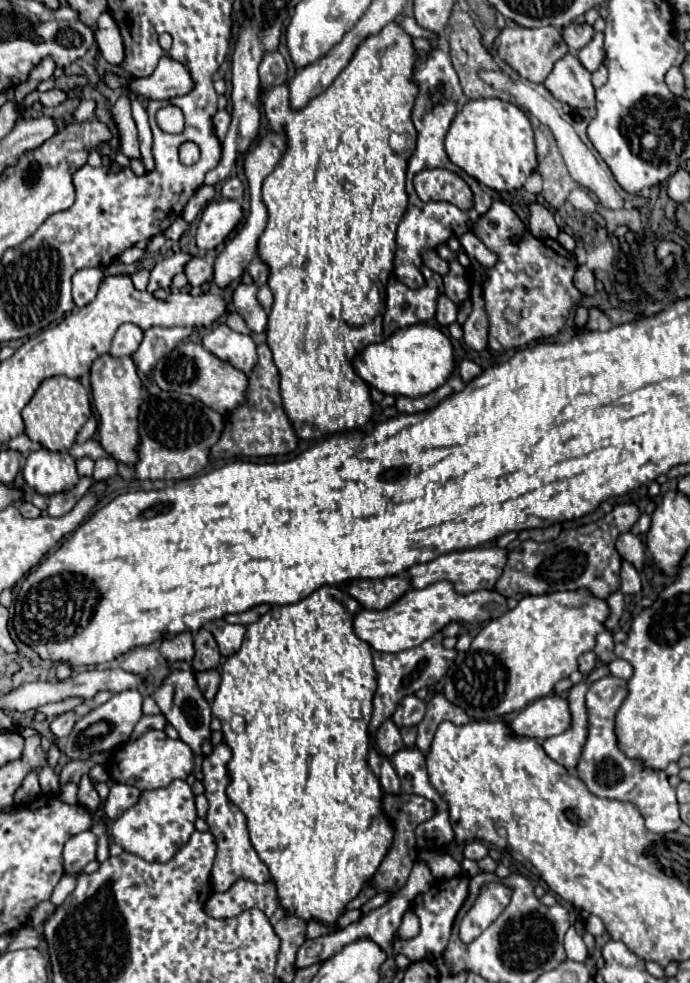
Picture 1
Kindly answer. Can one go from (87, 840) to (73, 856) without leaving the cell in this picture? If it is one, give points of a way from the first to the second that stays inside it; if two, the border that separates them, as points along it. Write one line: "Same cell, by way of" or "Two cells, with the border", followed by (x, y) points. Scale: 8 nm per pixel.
Same cell, by way of (78, 846)

